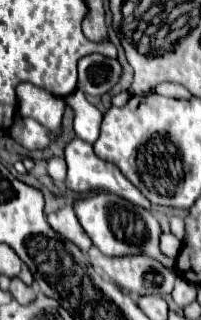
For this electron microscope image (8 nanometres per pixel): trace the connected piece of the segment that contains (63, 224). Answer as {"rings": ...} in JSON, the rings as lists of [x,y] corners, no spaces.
{"rings":[[[66,205],[66,207],[62,207],[60,211],[50,213],[50,215],[48,215],[48,223],[50,223],[50,227],[52,227],[56,233],[60,233],[64,239],[70,239],[80,251],[88,253],[88,249],[92,247],[92,241],[90,241],[90,237],[86,235],[86,231],[82,231],[82,225],[78,223],[72,205]]]}

